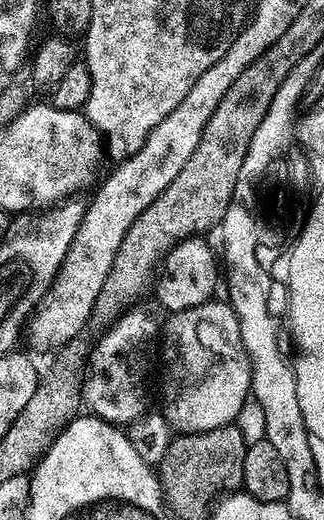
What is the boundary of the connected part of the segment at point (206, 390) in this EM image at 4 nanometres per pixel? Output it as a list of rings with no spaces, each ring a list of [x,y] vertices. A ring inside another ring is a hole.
[[[211,298],[204,304],[195,308],[190,308],[186,312],[173,313],[172,320],[177,328],[181,330],[196,326],[196,334],[200,340],[210,340],[210,348],[218,352],[214,360],[220,360],[220,364],[214,364],[216,368],[212,372],[212,384],[206,378],[202,384],[202,396],[198,398],[190,394],[190,402],[185,402],[184,406],[172,416],[173,425],[179,433],[203,432],[204,430],[216,430],[225,424],[235,423],[242,412],[242,407],[246,404],[246,396],[251,395],[250,374],[252,365],[250,363],[250,351],[246,349],[246,344],[242,341],[242,323],[238,321],[238,316],[234,313],[229,303],[217,304],[217,299]]]

